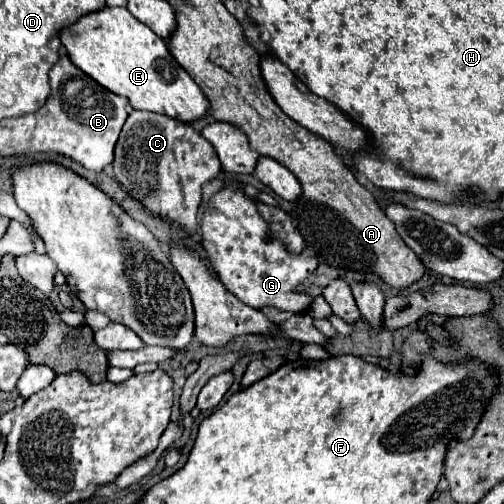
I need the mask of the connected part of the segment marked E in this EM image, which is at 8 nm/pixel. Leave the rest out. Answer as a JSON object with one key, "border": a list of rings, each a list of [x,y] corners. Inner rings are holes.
{"border":[[[104,7],[98,13],[84,15],[60,33],[60,41],[68,49],[74,65],[112,93],[128,97],[132,109],[164,113],[182,123],[194,123],[208,115],[208,97],[188,77],[186,69],[176,63],[168,43],[140,23],[128,9]]]}

